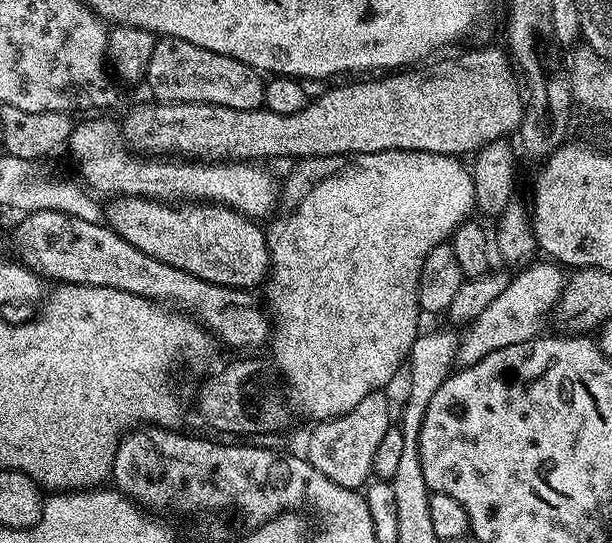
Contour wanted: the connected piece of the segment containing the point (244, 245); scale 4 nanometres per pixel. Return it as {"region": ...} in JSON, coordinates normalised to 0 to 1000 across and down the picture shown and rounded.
{"region":[[[186,359],[185,368],[172,383],[170,411],[178,414],[178,422],[188,431],[194,431],[194,438],[201,438],[208,446],[214,446],[214,453],[221,453],[227,460],[234,460],[234,468],[240,468],[247,475],[253,475],[260,483],[273,483],[273,490],[286,490],[286,497],[299,497],[306,505],[319,505],[325,512],[332,512],[346,523],[368,523],[374,530],[397,530],[413,534],[435,514],[440,497],[440,449],[433,444],[435,422],[426,420],[418,403],[400,398],[395,390],[384,389],[382,383],[371,383],[356,372],[296,372],[284,379],[281,374],[260,366],[245,366],[240,361],[194,361]]]}

